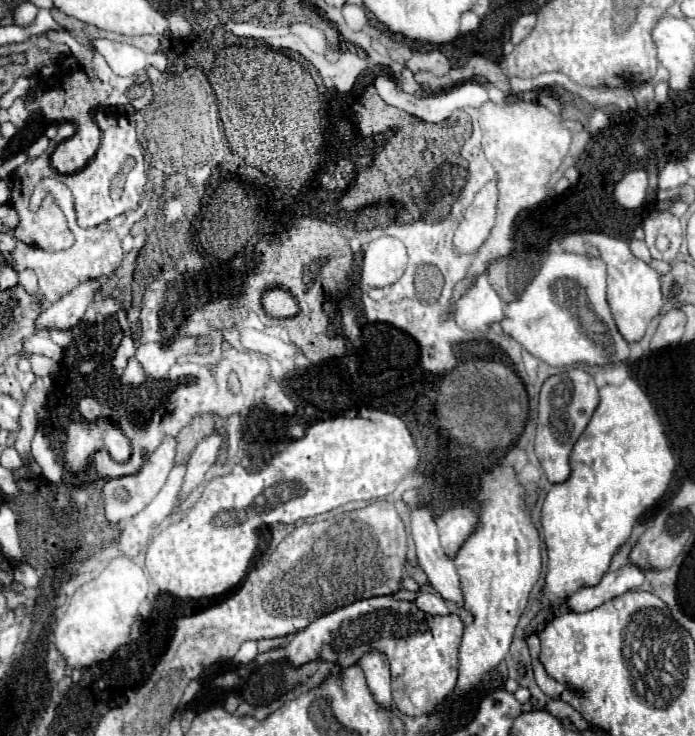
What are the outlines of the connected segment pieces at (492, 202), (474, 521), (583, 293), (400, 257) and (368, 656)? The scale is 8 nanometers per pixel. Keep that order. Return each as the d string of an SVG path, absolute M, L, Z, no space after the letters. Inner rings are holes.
M488 182L468 208L468 218L460 222L454 234L452 246L456 254L472 254L484 244L494 226L496 198L498 198L496 182Z
M454 506L438 518L440 542L448 558L454 558L458 554L460 546L478 528L478 522L478 512L474 512L470 506Z
M550 241L546 262L532 284L518 300L506 306L502 328L532 356L556 368L624 362L630 356L630 348L610 314L606 300L606 264L594 256L564 252L558 245L558 241Z
M376 238L364 250L364 264L362 264L362 284L372 288L384 288L394 284L404 268L408 256L406 246L398 238Z
M372 650L372 652L366 652L362 658L360 658L360 666L366 674L366 682L374 694L374 698L390 708L392 706L392 696L390 696L390 664L388 664L388 658L386 654L378 652L378 650Z

